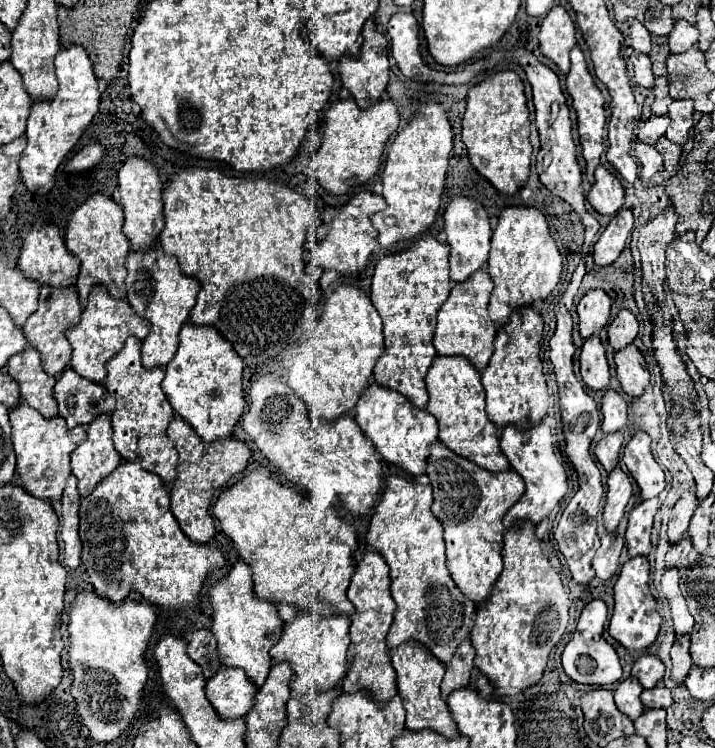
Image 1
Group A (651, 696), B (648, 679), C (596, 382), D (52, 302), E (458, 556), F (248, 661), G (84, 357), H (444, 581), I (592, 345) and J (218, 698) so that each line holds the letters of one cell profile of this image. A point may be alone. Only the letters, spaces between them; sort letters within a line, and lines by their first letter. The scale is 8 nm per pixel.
A
B
C I
D
E
F
G
H
J

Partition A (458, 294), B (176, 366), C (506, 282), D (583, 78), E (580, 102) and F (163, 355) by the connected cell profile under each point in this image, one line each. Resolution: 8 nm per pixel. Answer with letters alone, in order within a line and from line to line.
A
B
C
D E
F

